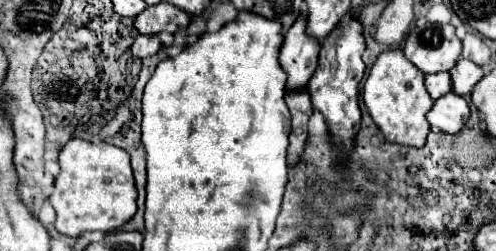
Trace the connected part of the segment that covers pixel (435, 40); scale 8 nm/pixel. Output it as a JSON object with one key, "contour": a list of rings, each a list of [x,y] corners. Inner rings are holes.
{"contour":[[[417,21],[405,39],[403,53],[425,75],[451,71],[461,57],[461,41],[453,25]]]}

